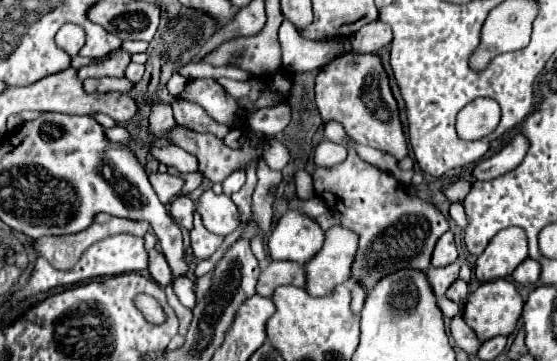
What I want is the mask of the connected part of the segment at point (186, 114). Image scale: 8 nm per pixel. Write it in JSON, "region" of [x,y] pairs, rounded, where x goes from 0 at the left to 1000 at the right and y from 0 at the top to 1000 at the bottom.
{"region":[[[311,277],[307,294],[314,332],[346,366],[379,366],[390,382],[404,382],[404,371],[415,360],[408,349],[393,349],[390,338],[379,338],[379,327],[372,327],[372,310],[361,294],[350,294],[346,283]]]}

